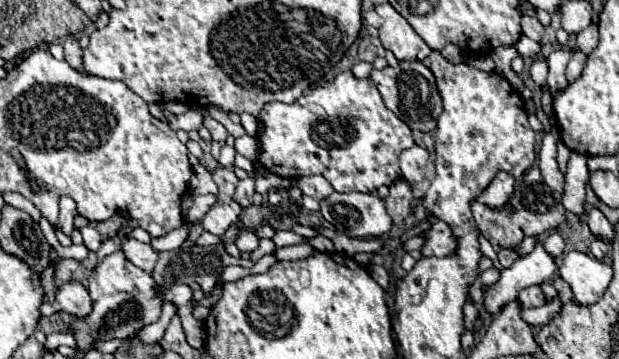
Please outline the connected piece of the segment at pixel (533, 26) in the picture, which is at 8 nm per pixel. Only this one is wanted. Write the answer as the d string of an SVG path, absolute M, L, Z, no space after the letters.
M522 17L522 33L540 43L544 35L544 27L536 17Z

